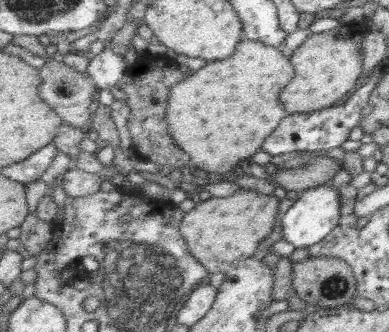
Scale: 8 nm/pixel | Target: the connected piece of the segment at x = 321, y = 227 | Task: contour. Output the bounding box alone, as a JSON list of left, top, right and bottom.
[283,186,345,247]

